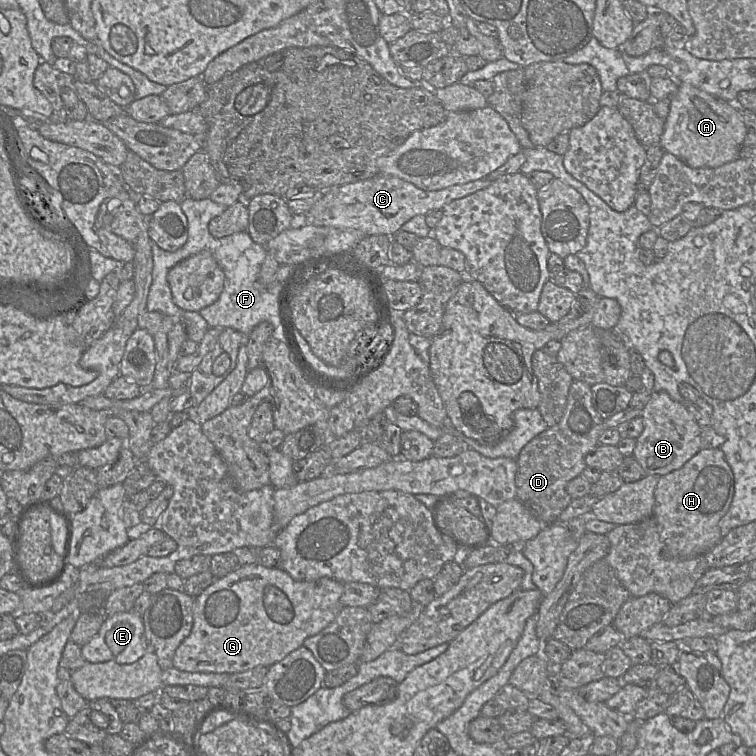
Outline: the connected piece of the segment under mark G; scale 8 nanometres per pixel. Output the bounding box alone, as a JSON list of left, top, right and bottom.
[173,563,344,674]

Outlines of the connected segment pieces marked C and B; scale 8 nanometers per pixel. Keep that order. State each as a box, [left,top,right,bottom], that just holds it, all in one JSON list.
[[291,174,492,236],[631,392,702,476]]

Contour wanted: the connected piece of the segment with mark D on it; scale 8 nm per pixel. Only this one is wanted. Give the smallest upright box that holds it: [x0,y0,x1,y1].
[516,380,603,526]

